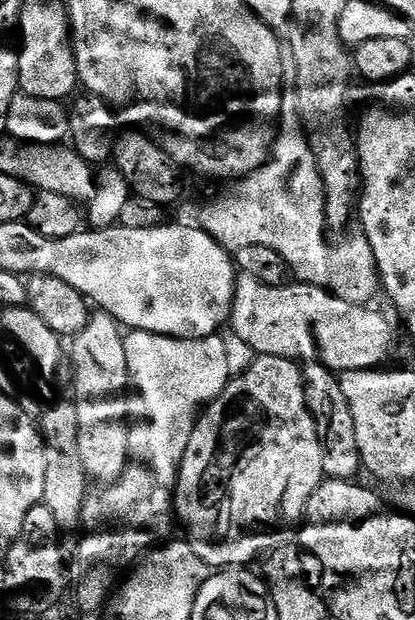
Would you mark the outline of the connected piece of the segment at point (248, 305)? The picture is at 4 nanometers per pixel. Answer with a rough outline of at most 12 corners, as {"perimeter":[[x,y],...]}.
{"perimeter":[[234,279],[229,329],[255,355],[372,370],[394,326],[305,284]]}

